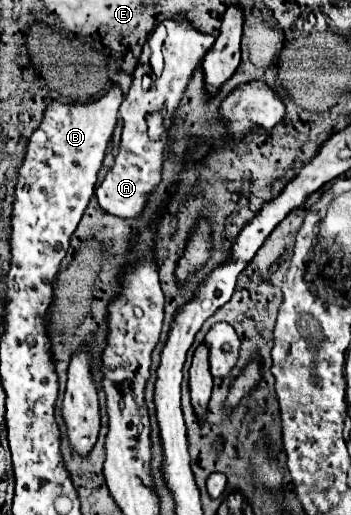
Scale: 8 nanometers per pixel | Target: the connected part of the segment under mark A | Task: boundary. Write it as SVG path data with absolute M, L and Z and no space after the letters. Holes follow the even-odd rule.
M187 17L165 19L163 25L167 27L167 39L163 43L163 57L165 57L163 71L159 77L153 75L153 69L149 65L149 51L143 49L137 69L133 73L131 89L119 107L119 113L121 113L125 125L123 125L123 135L121 135L121 143L119 143L119 153L115 157L115 165L111 167L111 171L107 173L107 177L95 191L101 209L111 215L117 215L117 217L137 217L143 209L143 203L147 201L147 195L161 181L161 163L163 163L165 141L149 139L145 117L155 111L167 111L167 125L171 125L173 111L177 109L177 105L183 97L183 91L187 87L187 81L191 79L191 73L195 71L195 67L203 61L205 53L215 43L213 35L197 29L193 25L193 21L189 21ZM145 77L149 77L147 87L145 87Z

